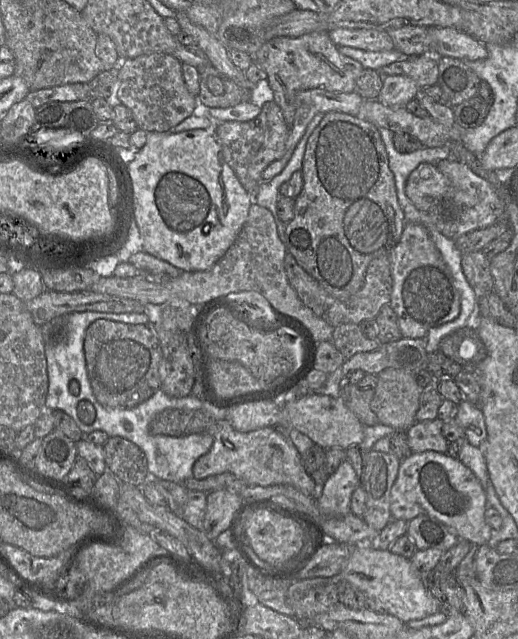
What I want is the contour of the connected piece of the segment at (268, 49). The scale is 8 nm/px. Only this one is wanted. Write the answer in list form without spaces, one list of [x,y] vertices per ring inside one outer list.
[[[312,32],[299,37],[275,37],[250,56],[252,63],[266,73],[266,80],[273,92],[273,101],[280,108],[289,127],[295,117],[297,93],[310,89],[334,93],[354,92],[356,81],[364,70],[358,61],[339,52],[331,41],[329,32]]]

